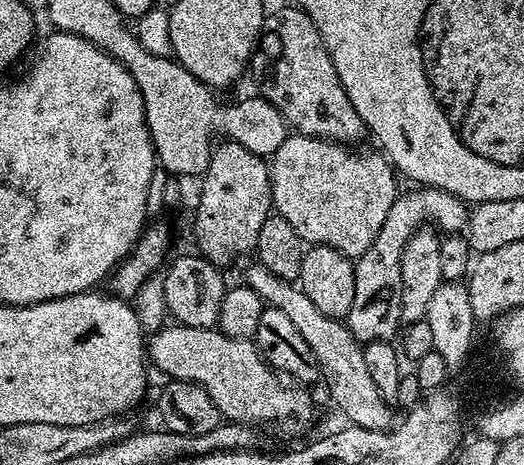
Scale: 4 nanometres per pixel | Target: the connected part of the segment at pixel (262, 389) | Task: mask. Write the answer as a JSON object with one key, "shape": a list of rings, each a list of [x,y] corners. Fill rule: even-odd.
{"shape":[[[164,325],[150,336],[149,359],[150,362],[152,359],[167,374],[168,380],[180,379],[190,383],[199,383],[201,389],[205,389],[205,393],[213,397],[213,405],[217,405],[220,416],[224,420],[248,425],[279,423],[281,430],[295,435],[298,431],[305,430],[315,419],[315,403],[311,400],[310,393],[307,392],[310,390],[300,389],[280,378],[275,368],[263,358],[258,346],[251,339],[234,339],[221,333],[215,327]]]}

